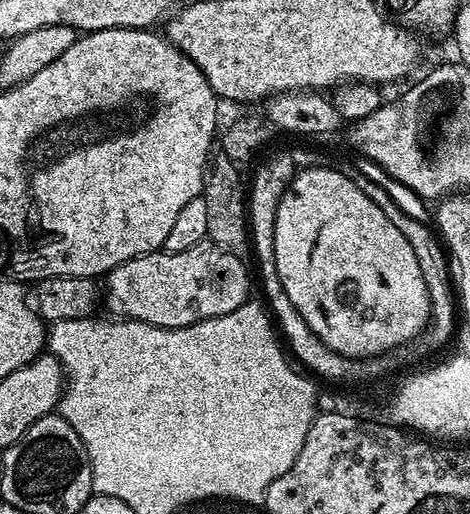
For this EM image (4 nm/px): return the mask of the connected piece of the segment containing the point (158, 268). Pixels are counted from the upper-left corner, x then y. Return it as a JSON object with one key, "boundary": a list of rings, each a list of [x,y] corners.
{"boundary":[[[209,240],[175,254],[142,254],[105,275],[104,306],[118,318],[131,318],[160,328],[184,328],[205,318],[224,316],[251,297],[250,274],[244,262]]]}

